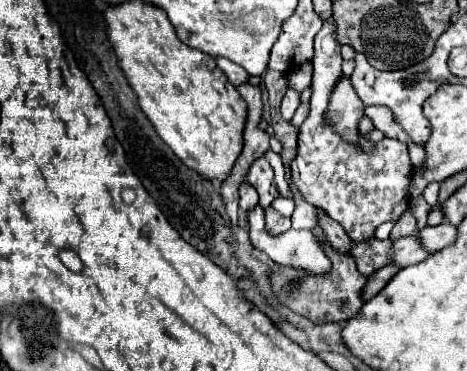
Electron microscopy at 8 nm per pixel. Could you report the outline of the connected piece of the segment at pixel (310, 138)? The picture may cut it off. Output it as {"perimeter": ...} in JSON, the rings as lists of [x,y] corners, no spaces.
{"perimeter":[[[333,18],[323,22],[323,28],[315,36],[315,56],[313,56],[313,96],[311,112],[301,124],[297,156],[291,162],[291,176],[297,184],[301,196],[319,210],[325,210],[329,218],[339,222],[353,242],[365,242],[375,238],[379,224],[387,220],[397,220],[409,208],[409,182],[413,166],[409,160],[407,144],[383,138],[371,150],[359,144],[345,142],[333,132],[331,124],[325,120],[329,94],[333,84],[339,82],[341,74],[341,44],[335,38]]]}

